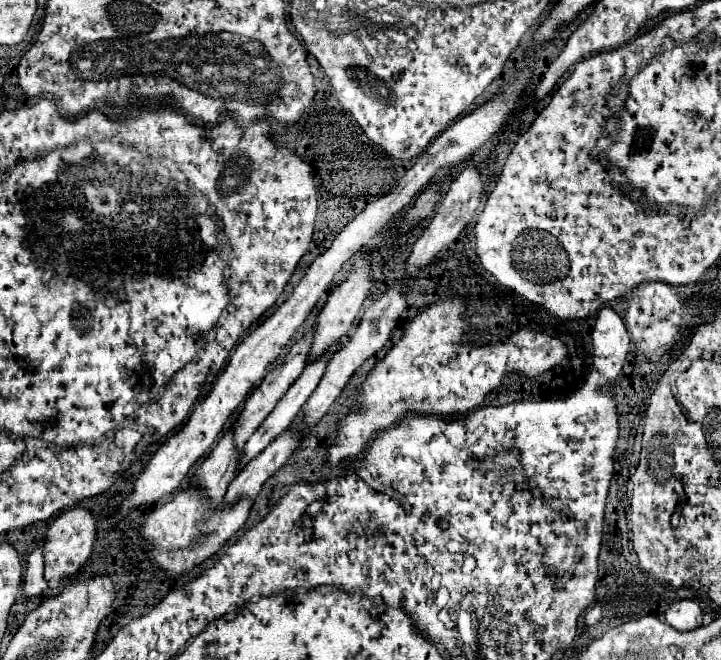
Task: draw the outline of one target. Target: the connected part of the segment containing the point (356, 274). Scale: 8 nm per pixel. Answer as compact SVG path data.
M358 256L358 258L354 260L354 264L352 264L352 270L350 270L348 278L346 278L340 286L336 286L336 288L330 292L330 296L328 296L324 308L322 308L320 314L318 314L318 324L316 324L316 332L314 332L314 342L312 342L312 348L310 348L310 354L308 354L306 364L310 364L312 360L320 358L324 352L328 352L328 348L330 348L332 344L340 342L340 338L348 334L352 322L356 320L356 314L358 314L362 302L366 300L366 296L368 296L368 292L370 292L370 286L372 286L372 266L370 266L370 262L368 262L366 256Z

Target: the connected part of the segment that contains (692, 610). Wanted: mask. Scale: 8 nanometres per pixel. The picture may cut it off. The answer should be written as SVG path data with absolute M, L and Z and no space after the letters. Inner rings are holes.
M678 600L666 608L666 622L680 632L694 630L702 624L702 610L694 600Z

